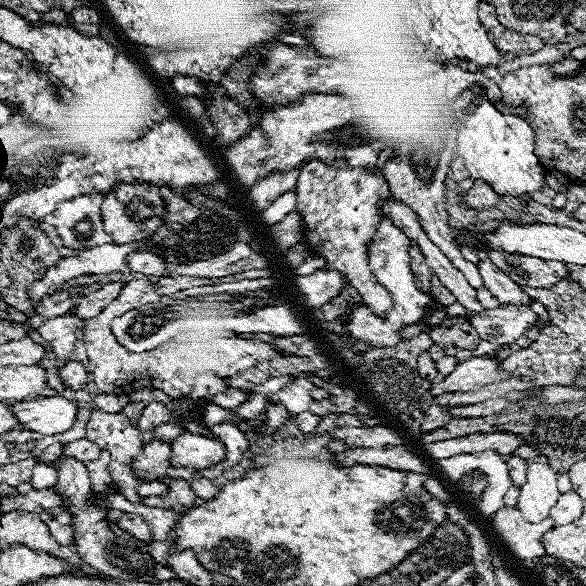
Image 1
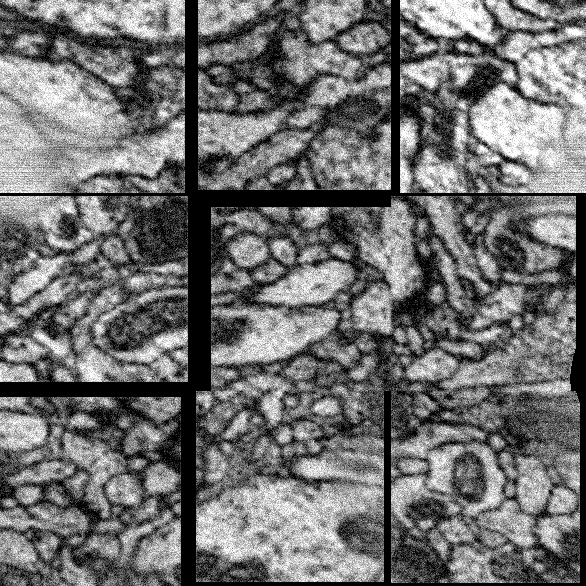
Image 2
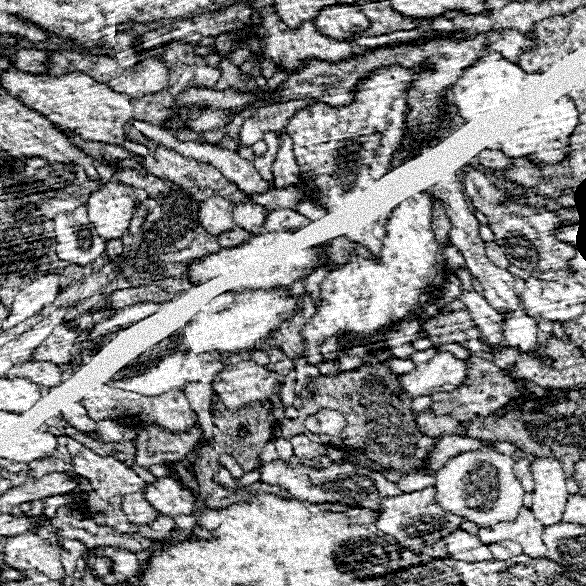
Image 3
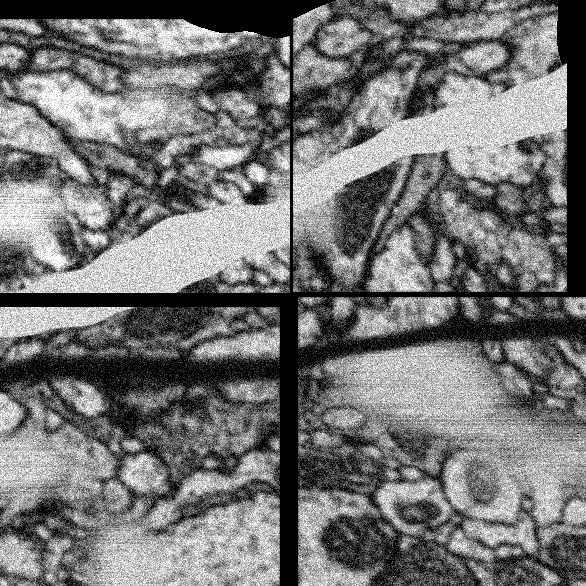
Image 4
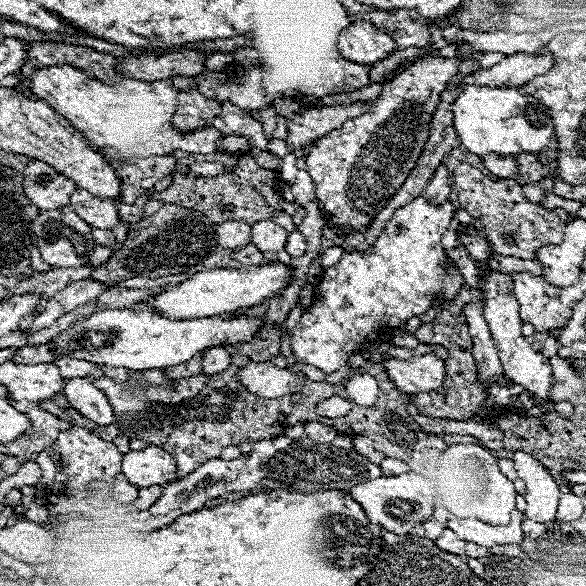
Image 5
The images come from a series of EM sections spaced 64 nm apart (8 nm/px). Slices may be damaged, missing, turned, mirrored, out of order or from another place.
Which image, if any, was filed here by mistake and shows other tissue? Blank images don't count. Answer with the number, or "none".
none

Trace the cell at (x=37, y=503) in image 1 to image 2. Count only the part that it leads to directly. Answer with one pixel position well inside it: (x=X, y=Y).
(x=43, y=516)

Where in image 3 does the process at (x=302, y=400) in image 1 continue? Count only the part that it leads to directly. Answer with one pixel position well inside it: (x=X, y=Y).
(x=288, y=394)

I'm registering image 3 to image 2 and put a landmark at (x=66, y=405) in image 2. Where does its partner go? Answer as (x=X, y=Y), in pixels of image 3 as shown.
(x=80, y=421)

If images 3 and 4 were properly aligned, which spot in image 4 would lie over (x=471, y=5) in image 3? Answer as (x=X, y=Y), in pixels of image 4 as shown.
(x=445, y=17)

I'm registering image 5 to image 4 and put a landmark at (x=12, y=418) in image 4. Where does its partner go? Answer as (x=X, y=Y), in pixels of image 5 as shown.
(x=28, y=426)

